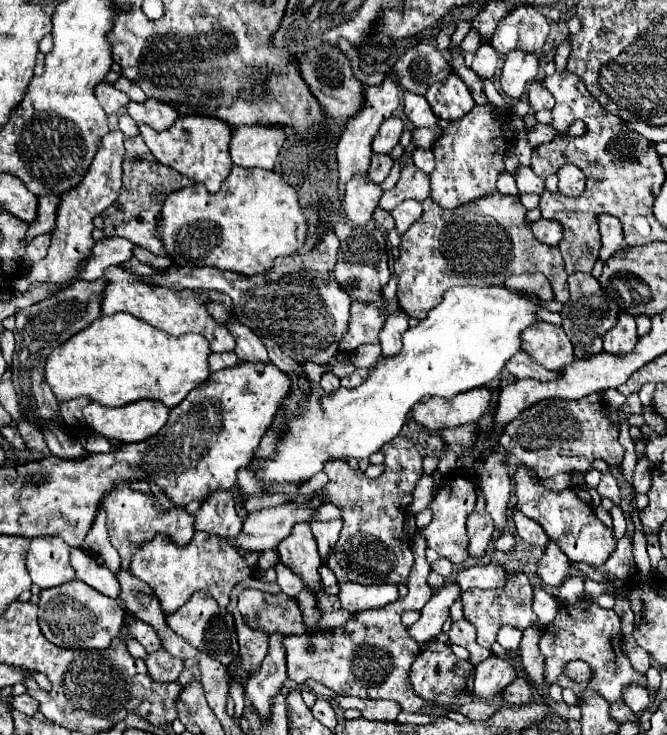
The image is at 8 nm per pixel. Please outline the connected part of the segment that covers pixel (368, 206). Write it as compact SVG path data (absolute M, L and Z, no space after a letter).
M354 176L346 184L344 212L352 224L368 224L372 220L372 212L378 206L382 190L368 176Z

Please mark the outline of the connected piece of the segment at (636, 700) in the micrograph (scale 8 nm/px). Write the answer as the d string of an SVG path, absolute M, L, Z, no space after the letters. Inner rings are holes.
M630 686L626 692L624 692L624 702L634 710L636 716L640 716L648 706L650 706L650 694L646 688L634 688Z

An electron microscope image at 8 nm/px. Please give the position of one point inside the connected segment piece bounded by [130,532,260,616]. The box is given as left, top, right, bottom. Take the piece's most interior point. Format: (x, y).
(208, 564)

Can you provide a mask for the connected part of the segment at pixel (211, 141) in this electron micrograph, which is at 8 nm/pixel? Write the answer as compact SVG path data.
M202 114L184 116L166 132L154 132L146 124L140 124L140 134L160 164L174 168L176 172L180 172L186 178L206 184L208 192L212 192L212 194L220 190L220 184L226 180L226 176L232 170L232 158L228 156L232 128L218 118L202 116Z

